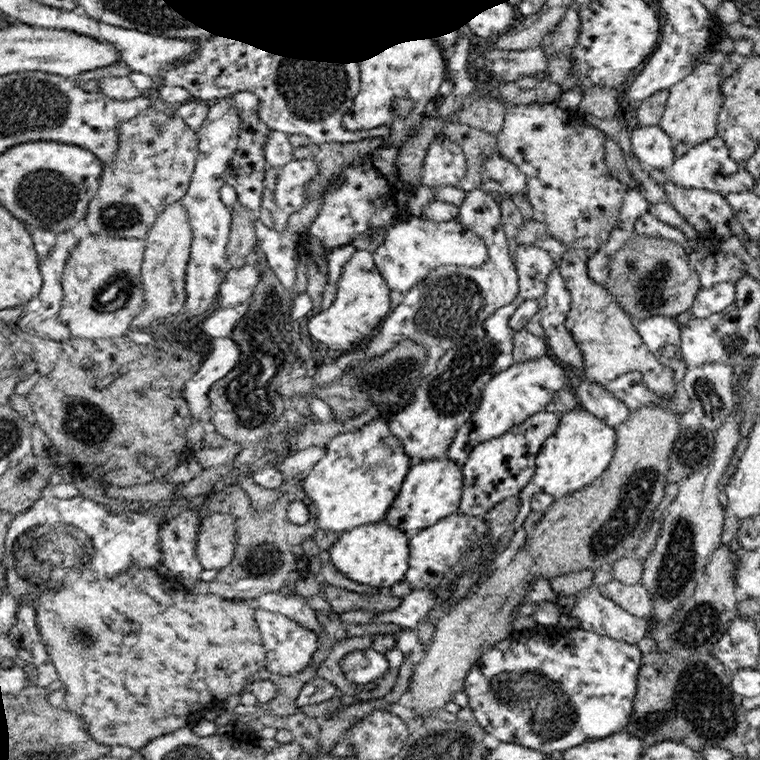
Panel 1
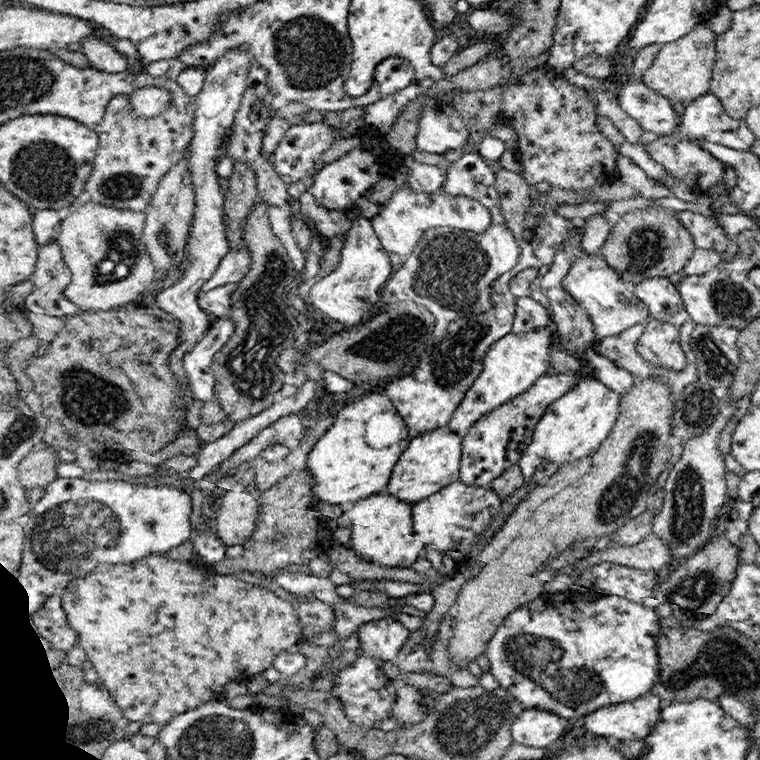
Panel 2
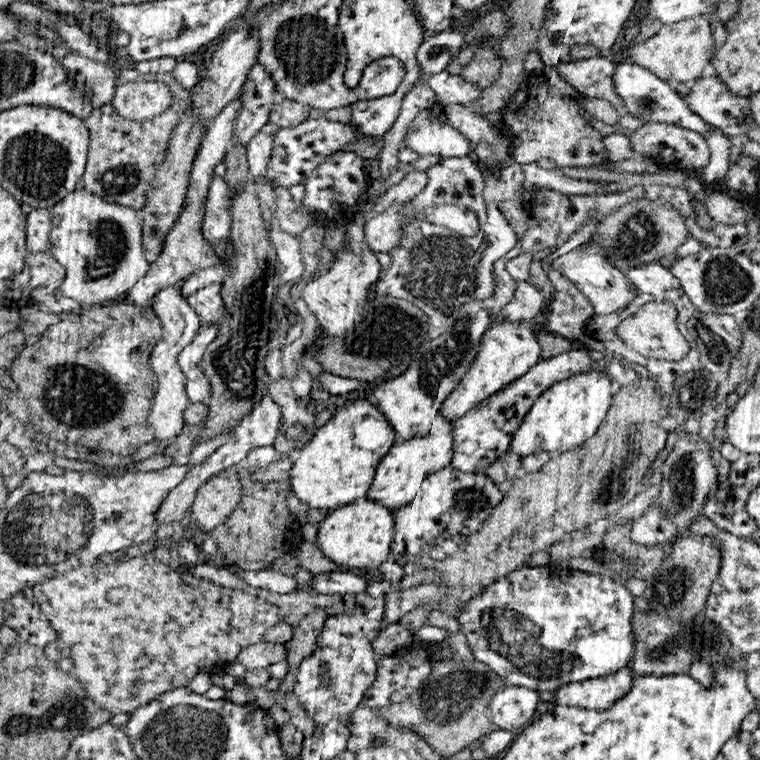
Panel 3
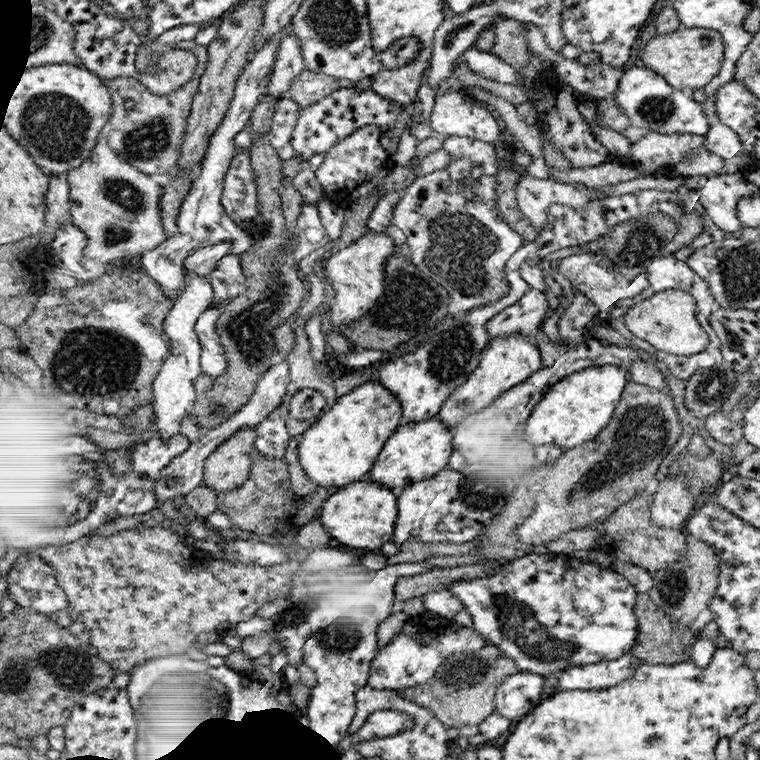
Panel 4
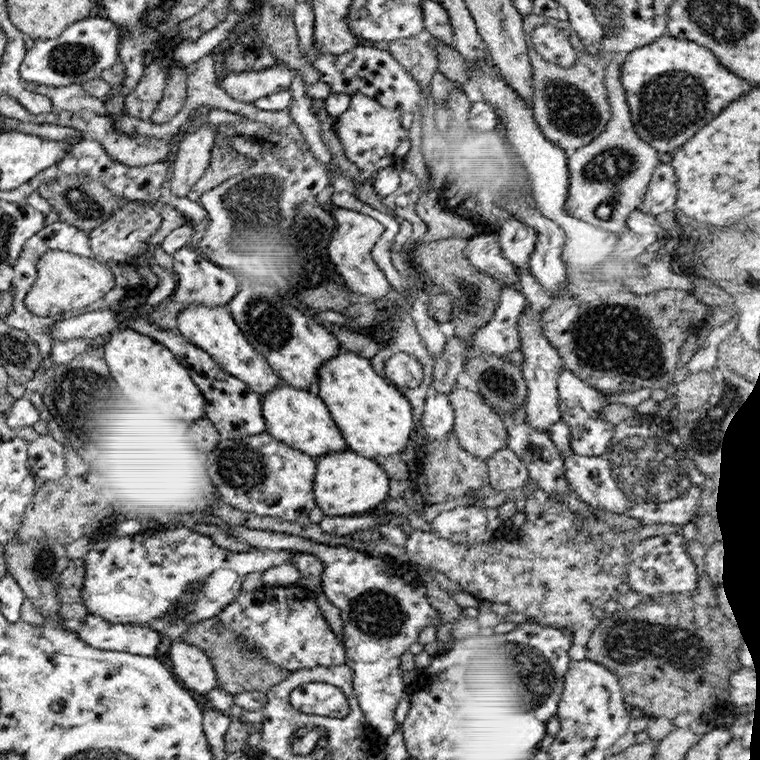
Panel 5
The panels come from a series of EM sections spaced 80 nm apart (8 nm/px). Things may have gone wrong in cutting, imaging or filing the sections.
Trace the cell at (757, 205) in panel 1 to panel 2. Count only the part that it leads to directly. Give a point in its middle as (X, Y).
(752, 189)

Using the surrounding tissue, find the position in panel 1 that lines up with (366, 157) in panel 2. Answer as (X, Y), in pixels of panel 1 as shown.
(369, 191)

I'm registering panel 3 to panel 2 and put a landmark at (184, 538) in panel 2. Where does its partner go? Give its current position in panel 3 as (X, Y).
(156, 530)

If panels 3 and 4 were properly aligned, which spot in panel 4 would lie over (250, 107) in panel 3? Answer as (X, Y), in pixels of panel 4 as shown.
(272, 77)

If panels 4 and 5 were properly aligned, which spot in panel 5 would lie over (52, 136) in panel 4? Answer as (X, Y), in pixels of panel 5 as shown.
(672, 115)

